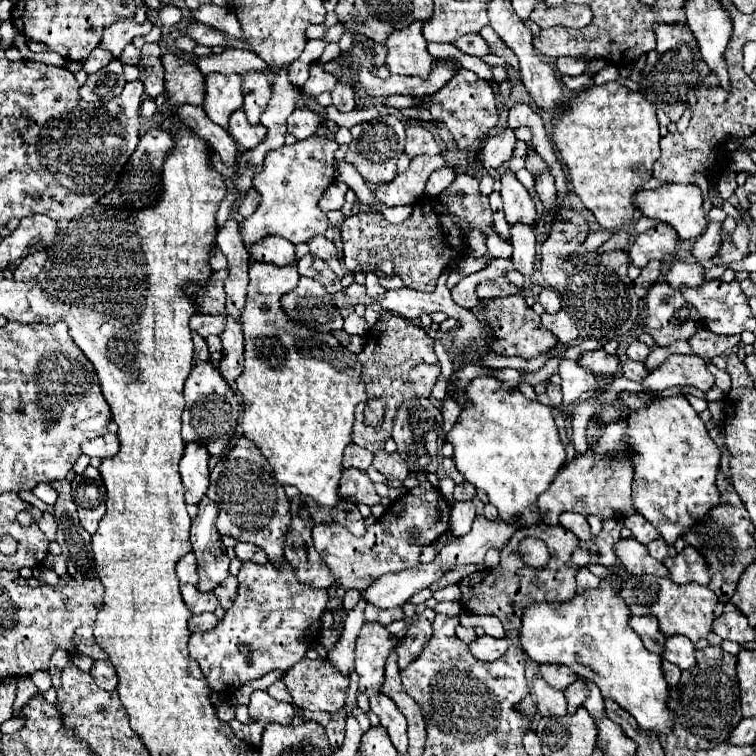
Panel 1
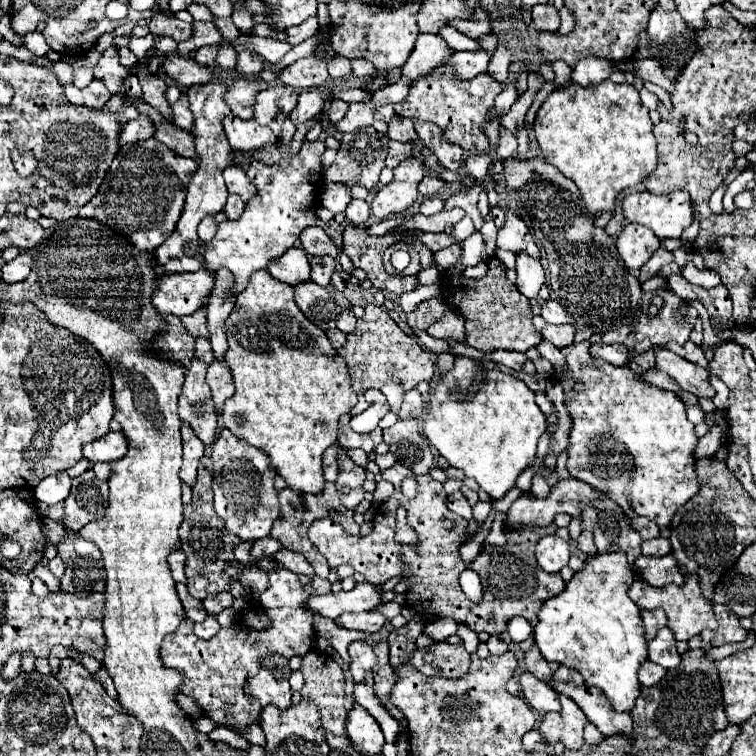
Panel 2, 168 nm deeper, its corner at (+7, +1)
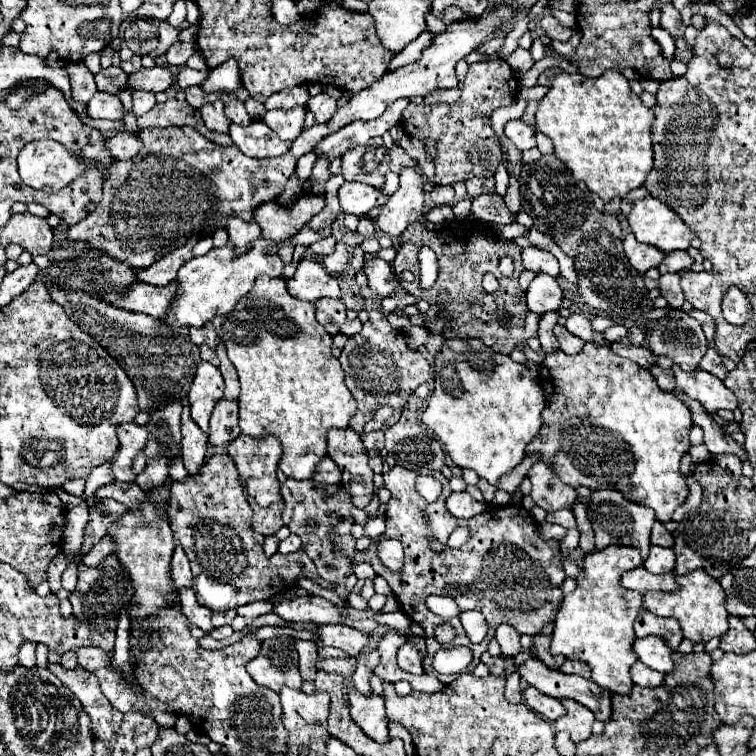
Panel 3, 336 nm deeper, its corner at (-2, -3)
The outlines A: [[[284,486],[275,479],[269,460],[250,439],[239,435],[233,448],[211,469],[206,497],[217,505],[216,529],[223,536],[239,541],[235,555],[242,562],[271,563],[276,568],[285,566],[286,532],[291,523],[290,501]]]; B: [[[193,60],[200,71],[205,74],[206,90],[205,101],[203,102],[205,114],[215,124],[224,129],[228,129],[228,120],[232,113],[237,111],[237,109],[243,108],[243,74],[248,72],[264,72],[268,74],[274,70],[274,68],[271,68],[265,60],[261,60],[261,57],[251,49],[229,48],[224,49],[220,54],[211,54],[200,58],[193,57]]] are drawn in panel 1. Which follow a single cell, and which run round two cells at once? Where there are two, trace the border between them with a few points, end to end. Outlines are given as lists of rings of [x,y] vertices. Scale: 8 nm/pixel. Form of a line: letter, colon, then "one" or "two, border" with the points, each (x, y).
A: two, border (239, 541), (255, 544), (266, 555), (268, 561)
B: two, border (205, 76), (212, 71), (222, 74), (237, 73), (242, 76)

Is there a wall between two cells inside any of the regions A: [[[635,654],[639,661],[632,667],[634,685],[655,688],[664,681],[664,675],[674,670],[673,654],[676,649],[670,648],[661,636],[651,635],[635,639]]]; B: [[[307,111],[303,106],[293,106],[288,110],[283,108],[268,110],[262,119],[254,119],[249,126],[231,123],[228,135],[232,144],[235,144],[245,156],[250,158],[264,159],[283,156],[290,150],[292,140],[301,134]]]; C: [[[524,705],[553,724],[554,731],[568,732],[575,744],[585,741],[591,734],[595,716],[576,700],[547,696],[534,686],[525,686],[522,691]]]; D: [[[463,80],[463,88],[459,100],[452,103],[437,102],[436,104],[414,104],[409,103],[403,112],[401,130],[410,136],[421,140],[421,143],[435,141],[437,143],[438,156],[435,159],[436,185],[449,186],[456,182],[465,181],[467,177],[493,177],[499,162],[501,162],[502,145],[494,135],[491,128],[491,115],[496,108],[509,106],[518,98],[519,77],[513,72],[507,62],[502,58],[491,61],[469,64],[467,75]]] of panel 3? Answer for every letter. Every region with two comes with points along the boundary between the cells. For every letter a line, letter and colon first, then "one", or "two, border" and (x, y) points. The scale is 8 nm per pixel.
A: two, border (639, 661), (652, 669), (664, 674)
B: two, border (262, 119), (278, 137), (291, 141)
C: two, border (562, 700), (565, 712), (553, 723)
D: one

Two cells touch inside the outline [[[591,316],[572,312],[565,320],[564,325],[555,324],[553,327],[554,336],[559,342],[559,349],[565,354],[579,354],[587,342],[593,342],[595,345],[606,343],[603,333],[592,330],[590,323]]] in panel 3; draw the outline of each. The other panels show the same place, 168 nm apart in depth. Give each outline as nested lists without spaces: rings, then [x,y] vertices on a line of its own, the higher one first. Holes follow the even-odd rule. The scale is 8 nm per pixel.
[[[572,312],[572,314],[566,318],[564,326],[567,328],[567,331],[577,336],[577,338],[583,339],[585,343],[593,342],[595,345],[605,344],[606,340],[603,338],[603,333],[592,330],[590,319],[591,316]]]
[[[555,324],[553,333],[559,342],[559,349],[562,350],[562,352],[565,352],[565,354],[579,354],[585,344],[583,339],[577,338],[577,336],[567,331],[567,328],[565,328],[564,325]]]

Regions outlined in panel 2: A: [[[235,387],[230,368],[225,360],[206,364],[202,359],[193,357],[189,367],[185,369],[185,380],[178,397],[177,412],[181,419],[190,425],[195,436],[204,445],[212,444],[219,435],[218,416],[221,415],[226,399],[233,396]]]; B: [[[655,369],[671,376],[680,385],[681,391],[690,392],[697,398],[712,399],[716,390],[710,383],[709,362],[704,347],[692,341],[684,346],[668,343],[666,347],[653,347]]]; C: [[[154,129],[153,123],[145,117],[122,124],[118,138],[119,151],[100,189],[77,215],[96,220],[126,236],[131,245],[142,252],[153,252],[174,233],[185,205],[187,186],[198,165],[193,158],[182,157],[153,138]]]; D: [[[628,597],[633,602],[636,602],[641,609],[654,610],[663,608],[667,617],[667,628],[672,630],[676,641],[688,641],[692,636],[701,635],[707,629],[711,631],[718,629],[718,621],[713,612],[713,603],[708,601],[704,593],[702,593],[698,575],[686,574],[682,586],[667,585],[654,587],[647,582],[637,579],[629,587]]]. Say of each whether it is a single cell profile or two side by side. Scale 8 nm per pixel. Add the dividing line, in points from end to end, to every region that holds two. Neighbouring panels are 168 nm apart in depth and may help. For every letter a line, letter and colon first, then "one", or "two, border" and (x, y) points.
A: two, border (209, 365), (205, 373), (205, 382), (210, 391), (213, 409), (219, 414)
B: two, border (665, 348), (686, 359), (706, 368)
C: two, border (152, 137), (135, 141), (119, 147)
D: one

